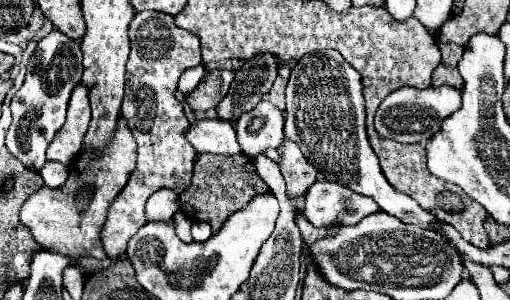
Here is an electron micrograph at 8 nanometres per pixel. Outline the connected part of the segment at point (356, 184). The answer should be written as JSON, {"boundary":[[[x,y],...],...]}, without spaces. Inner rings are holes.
{"boundary":[[[335,50],[311,52],[293,64],[293,72],[287,84],[287,108],[285,108],[285,138],[299,144],[303,156],[311,160],[325,180],[351,188],[357,194],[371,196],[379,208],[405,224],[415,224],[425,230],[437,230],[443,234],[439,220],[427,214],[413,198],[397,192],[385,180],[379,160],[371,150],[365,134],[365,106],[363,84],[355,68]]]}

